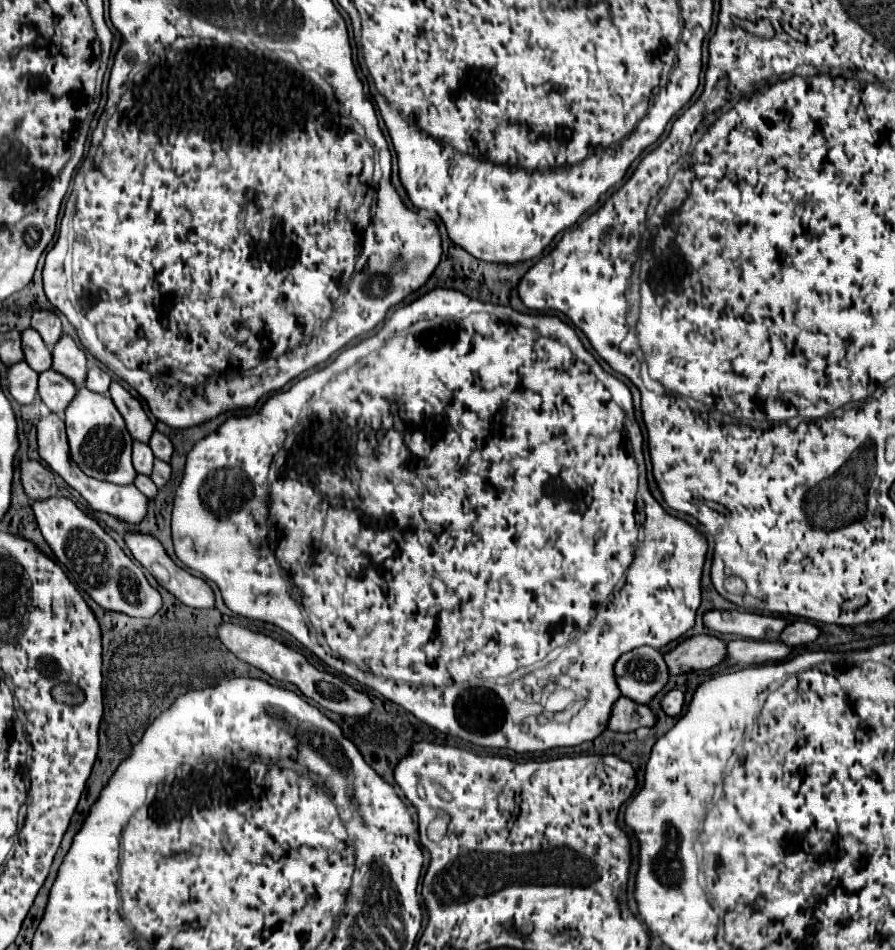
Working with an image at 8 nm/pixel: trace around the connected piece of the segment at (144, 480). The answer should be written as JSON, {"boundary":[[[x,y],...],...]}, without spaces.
{"boundary":[[[138,475],[136,481],[134,481],[134,485],[136,485],[136,487],[138,487],[146,497],[156,497],[156,493],[158,493],[158,487],[150,481],[150,477]]]}

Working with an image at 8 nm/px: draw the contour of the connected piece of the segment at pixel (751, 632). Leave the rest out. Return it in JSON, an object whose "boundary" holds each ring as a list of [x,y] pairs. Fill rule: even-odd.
{"boundary":[[[708,611],[704,625],[718,633],[732,633],[746,639],[778,639],[790,621],[784,617],[748,613],[748,611]]]}

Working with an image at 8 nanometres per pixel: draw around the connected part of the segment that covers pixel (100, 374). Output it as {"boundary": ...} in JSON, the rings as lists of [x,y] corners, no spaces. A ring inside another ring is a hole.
{"boundary":[[[90,367],[88,369],[88,379],[86,379],[86,387],[94,393],[108,393],[110,389],[110,375],[106,371],[102,371],[100,367]]]}

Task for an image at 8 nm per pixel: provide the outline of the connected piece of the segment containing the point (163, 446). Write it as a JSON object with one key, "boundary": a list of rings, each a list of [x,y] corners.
{"boundary":[[[154,431],[154,435],[152,435],[152,439],[150,439],[148,445],[150,445],[150,449],[154,451],[156,459],[162,459],[162,461],[170,463],[170,457],[172,457],[172,453],[174,453],[174,447],[172,447],[172,443],[170,443],[170,439],[168,439],[166,435]]]}

